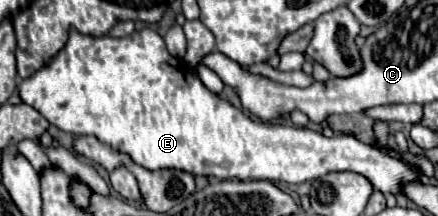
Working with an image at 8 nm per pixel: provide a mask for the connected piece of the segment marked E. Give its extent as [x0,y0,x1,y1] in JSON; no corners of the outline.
[19,28,419,194]

